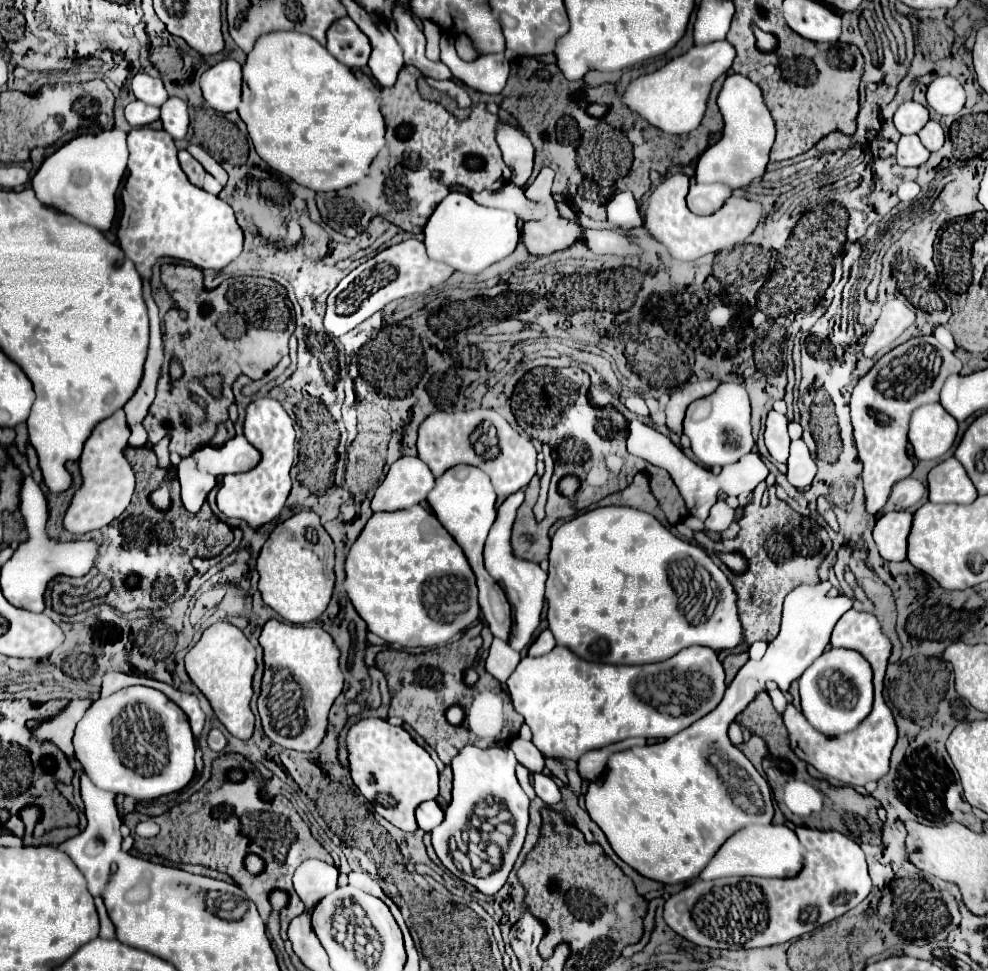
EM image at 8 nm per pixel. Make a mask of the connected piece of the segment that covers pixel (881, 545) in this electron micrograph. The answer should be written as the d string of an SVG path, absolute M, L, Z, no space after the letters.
M887 512L877 518L873 540L883 560L903 562L907 558L907 536L911 522L913 514L909 512Z

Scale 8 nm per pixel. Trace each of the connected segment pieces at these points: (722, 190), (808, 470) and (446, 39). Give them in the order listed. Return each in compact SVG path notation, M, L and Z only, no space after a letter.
M693 182L687 194L687 208L693 214L705 216L721 208L721 202L731 196L731 188L725 184L697 184Z
M791 440L791 452L787 460L787 480L797 490L803 490L811 486L811 480L815 478L817 464L811 458L807 446L803 440Z
M441 34L441 60L451 68L455 80L486 94L500 94L510 73L510 62L504 53L481 56L473 62L461 60L449 34Z

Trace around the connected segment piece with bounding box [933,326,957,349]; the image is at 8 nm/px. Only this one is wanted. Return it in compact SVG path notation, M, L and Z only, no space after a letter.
M943 326L937 327L936 330L933 332L933 335L935 336L936 339L939 339L939 341L942 341L942 344L948 349L957 348L952 334Z

